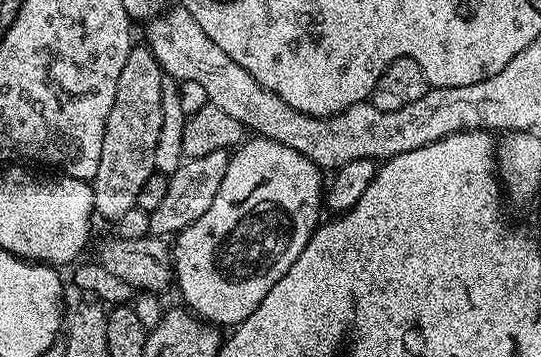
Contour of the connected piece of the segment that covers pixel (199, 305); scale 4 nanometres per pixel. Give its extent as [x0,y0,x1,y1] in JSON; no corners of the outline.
[173,138,325,326]

